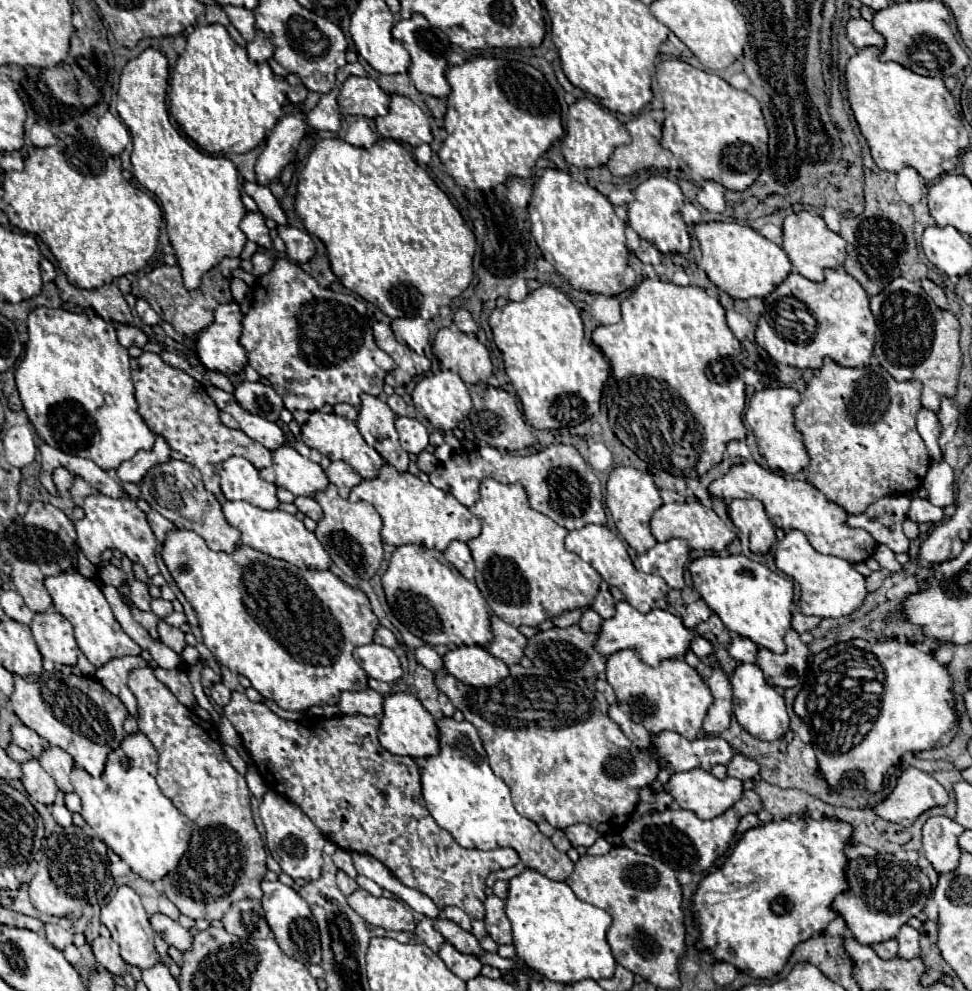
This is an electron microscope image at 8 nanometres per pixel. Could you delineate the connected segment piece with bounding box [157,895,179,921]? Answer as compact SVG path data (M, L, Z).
M161 895L161 897L157 899L157 903L159 903L159 911L161 911L163 915L167 915L167 917L171 917L171 919L175 919L175 921L179 919L179 909L177 909L167 897Z

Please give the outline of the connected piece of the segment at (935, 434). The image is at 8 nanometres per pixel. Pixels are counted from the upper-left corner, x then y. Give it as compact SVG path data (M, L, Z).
M921 409L917 415L917 429L919 429L919 435L923 437L923 441L929 449L929 455L935 461L941 461L943 453L941 453L941 447L937 443L939 435L941 435L941 423L937 419L937 413L929 411L929 409Z

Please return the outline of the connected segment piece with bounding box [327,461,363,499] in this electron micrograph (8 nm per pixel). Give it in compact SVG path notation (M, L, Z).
M333 461L331 467L329 467L329 471L327 471L327 477L329 477L331 483L337 485L339 495L341 495L343 499L347 499L349 491L351 491L355 485L359 485L359 483L363 481L361 475L355 473L353 467L347 465L345 461Z

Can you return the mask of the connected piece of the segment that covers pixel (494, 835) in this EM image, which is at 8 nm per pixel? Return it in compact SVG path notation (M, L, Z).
M449 717L439 719L437 729L441 749L437 755L427 757L427 765L421 769L421 795L431 817L465 849L487 851L511 847L519 853L520 862L516 866L490 873L486 885L493 887L497 880L508 881L525 868L537 869L555 881L565 881L573 873L571 859L565 853L559 853L533 821L515 811L509 787L489 767L477 729L469 721L459 723Z

